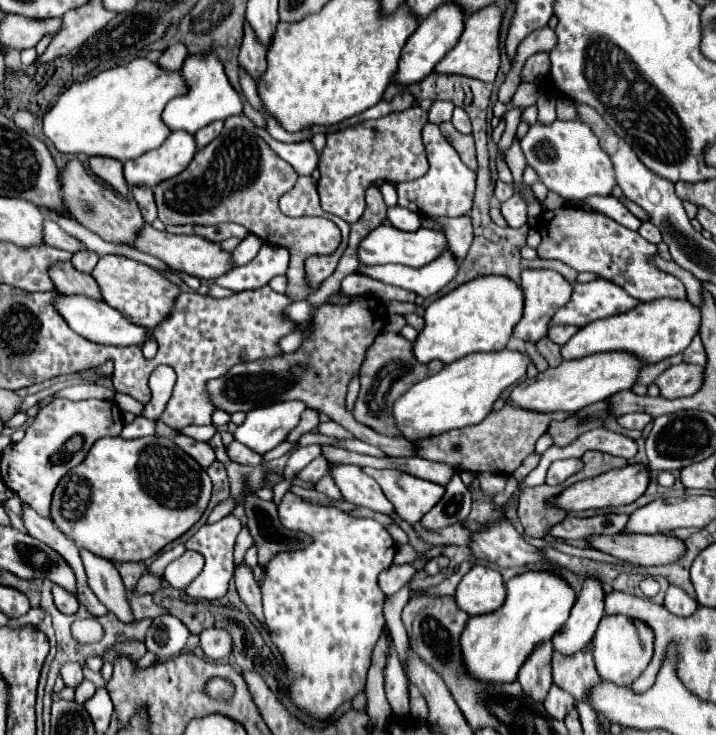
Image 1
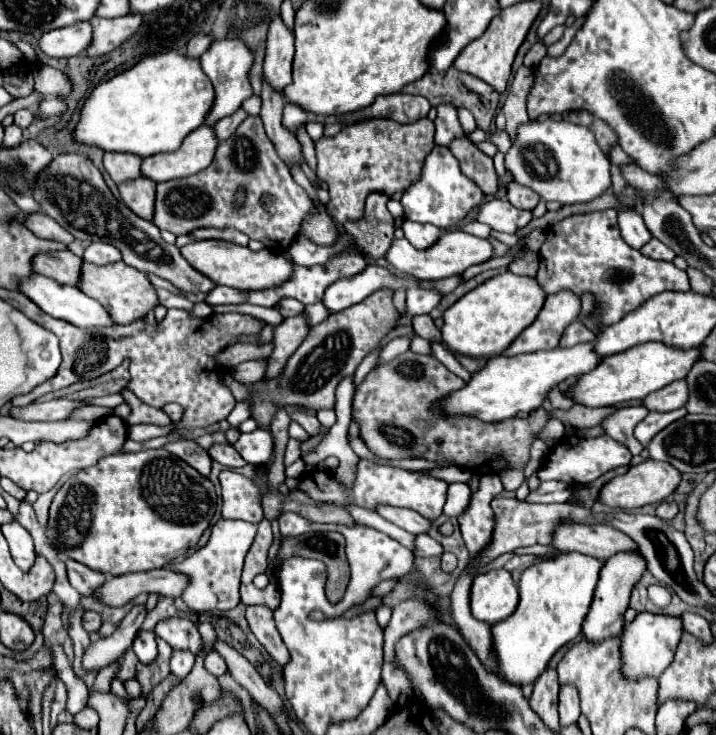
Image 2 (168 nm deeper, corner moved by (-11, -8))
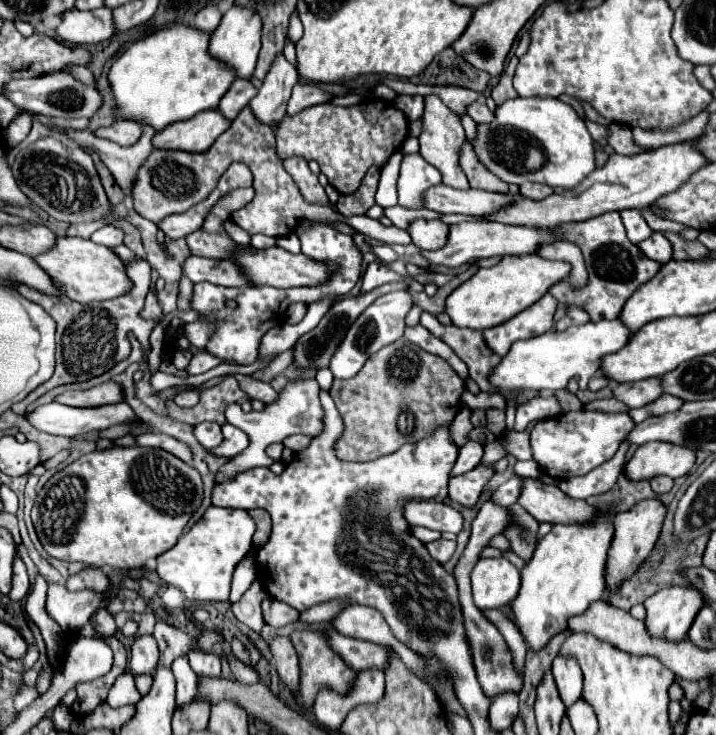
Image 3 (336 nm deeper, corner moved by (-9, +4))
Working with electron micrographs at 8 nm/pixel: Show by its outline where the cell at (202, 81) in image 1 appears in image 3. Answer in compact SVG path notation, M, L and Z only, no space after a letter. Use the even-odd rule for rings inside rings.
M233 4L225 14L223 20L219 24L219 28L211 34L211 42L209 42L209 52L213 56L217 56L219 60L223 60L225 64L229 64L231 68L235 68L237 78L251 78L255 64L257 64L257 54L261 48L261 16L249 8L249 6L239 6Z

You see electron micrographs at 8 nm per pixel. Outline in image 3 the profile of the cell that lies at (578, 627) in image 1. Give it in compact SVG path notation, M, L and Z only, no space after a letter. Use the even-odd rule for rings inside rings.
M649 498L649 500L637 502L631 510L619 512L615 516L615 538L613 538L613 544L609 550L607 578L605 578L609 590L615 590L625 580L625 576L631 576L643 564L645 556L651 552L651 548L655 546L655 542L661 534L665 514L667 514L667 508L657 498Z

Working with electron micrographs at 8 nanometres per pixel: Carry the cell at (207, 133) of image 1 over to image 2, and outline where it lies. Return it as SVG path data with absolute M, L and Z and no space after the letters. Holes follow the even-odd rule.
M239 110L239 112L235 112L235 116L231 116L227 120L219 120L219 124L213 126L217 140L227 140L245 118L247 118L247 112L245 110Z

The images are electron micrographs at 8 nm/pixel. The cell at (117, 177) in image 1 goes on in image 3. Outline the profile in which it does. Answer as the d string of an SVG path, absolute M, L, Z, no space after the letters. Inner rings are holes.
M115 120L111 126L97 128L95 134L107 140L113 140L121 146L129 146L141 138L141 124L135 120Z

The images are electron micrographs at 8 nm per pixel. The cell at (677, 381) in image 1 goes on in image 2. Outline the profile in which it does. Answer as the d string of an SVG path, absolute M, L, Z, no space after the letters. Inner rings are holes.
M675 380L671 384L667 384L665 388L651 392L645 400L643 406L647 406L651 412L669 412L669 410L677 410L683 408L689 400L689 386L685 380Z

